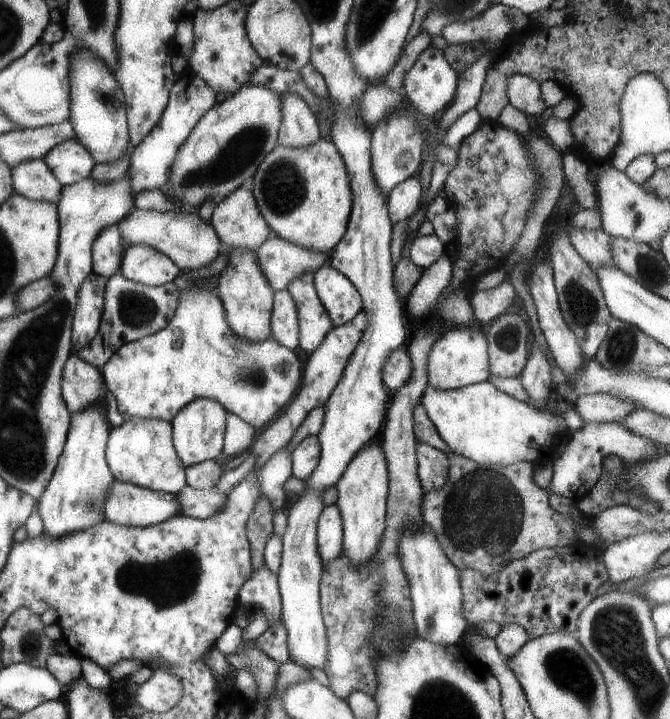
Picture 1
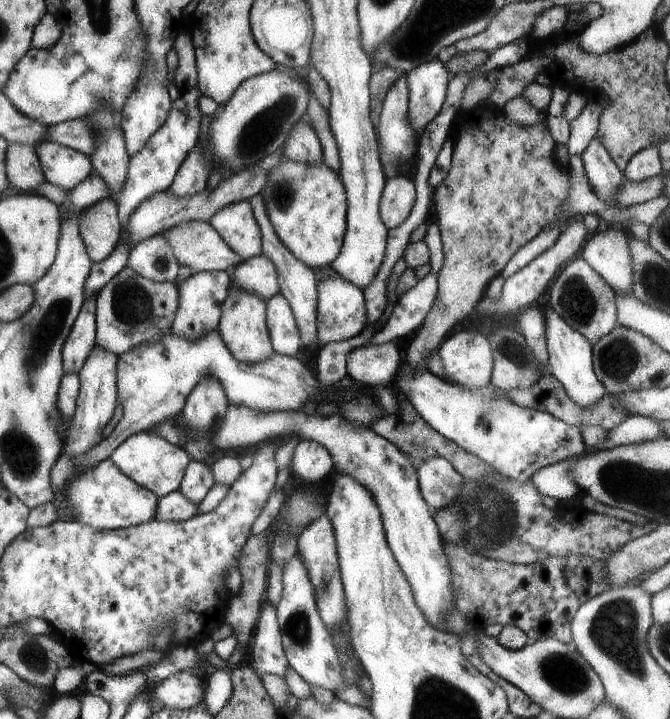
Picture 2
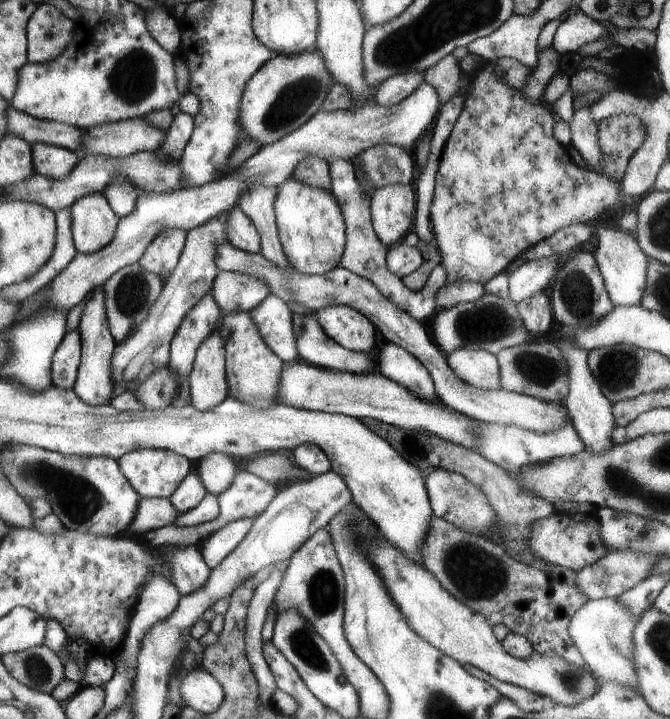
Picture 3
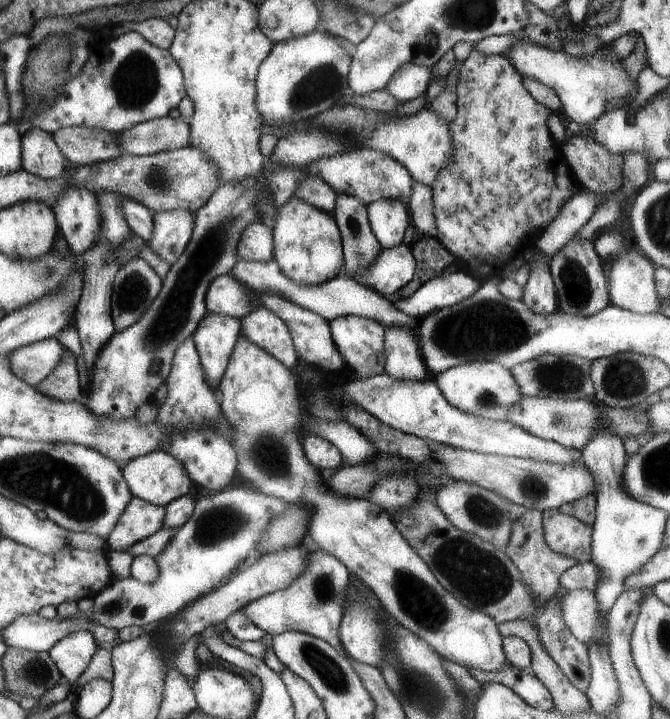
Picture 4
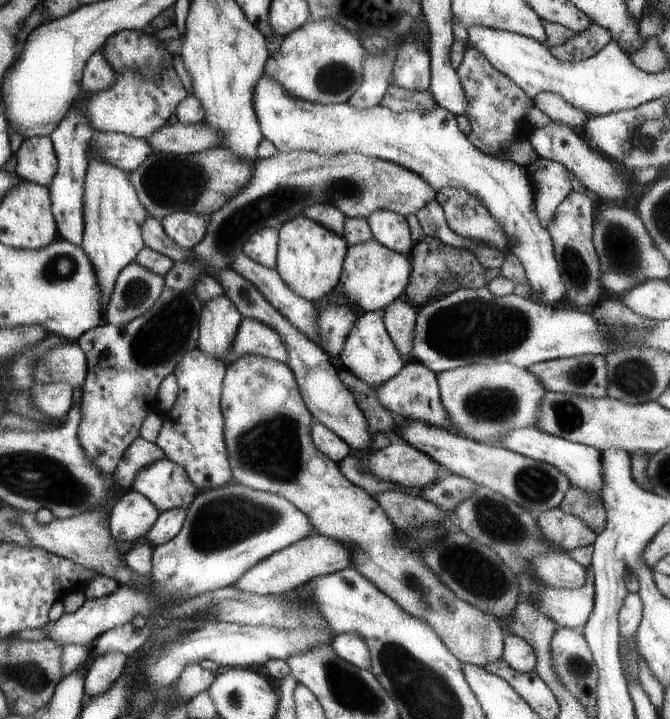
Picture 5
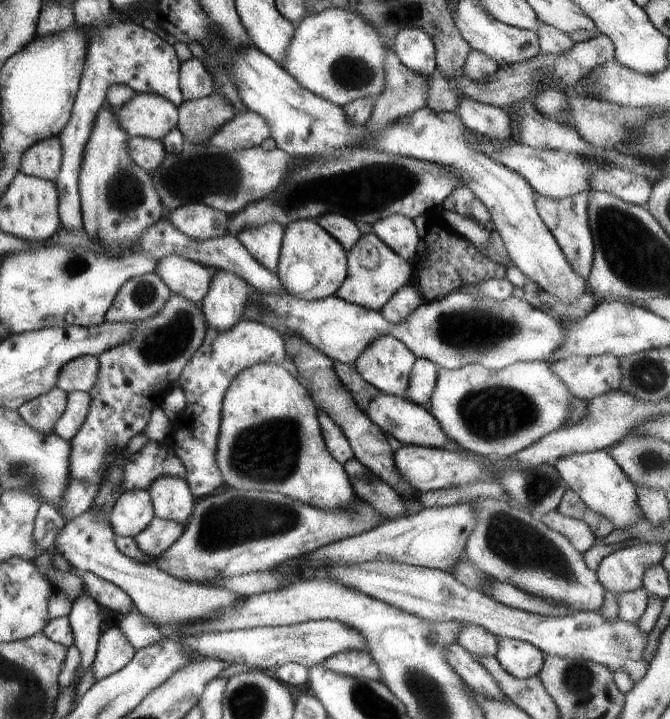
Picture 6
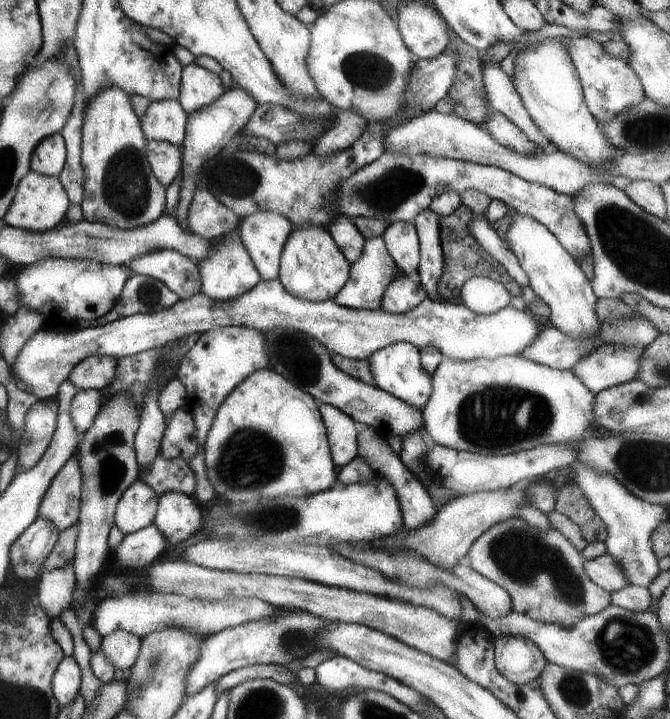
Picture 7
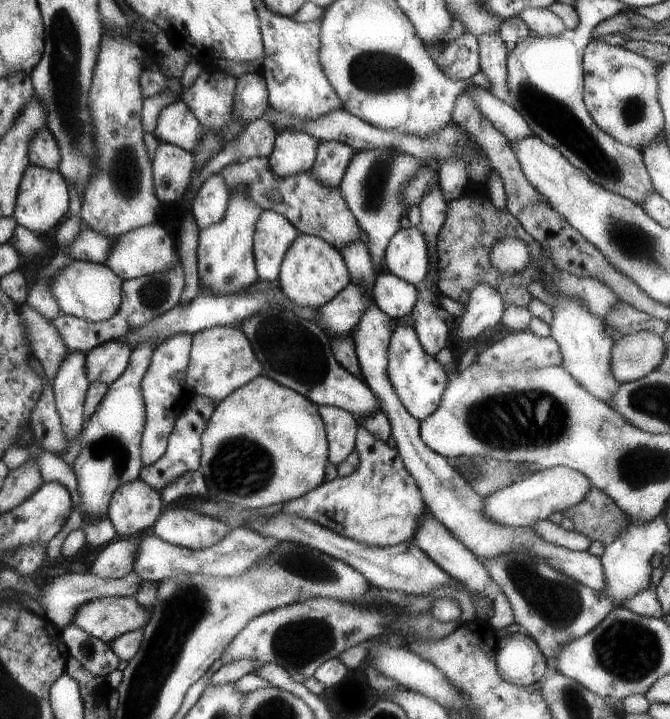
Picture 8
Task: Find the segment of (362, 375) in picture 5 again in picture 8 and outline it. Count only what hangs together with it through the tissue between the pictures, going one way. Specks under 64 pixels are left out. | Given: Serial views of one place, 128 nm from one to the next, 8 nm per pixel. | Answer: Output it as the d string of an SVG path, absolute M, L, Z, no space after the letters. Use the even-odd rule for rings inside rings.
M393 326L387 347L387 380L405 410L417 422L421 422L439 406L441 394L447 384L447 368L443 368L433 357L423 352L411 326Z

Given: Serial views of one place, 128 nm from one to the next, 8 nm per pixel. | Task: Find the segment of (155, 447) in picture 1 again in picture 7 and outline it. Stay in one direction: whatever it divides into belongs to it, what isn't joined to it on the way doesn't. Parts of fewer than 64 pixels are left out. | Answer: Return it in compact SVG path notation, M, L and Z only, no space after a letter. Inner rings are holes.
M168 491L157 496L156 502L153 523L166 537L170 547L175 547L201 529L203 510L191 495Z

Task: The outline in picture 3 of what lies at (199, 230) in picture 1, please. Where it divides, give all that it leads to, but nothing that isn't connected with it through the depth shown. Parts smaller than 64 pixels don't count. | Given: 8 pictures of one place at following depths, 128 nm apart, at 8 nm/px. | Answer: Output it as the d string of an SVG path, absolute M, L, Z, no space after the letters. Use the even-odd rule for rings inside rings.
M228 242L215 246L213 262L218 271L239 272L239 274L247 274L247 276L255 276L255 278L263 280L269 288L269 294L277 296L286 305L290 302L297 302L297 304L307 306L312 313L331 305L355 308L374 324L379 339L397 344L399 348L403 348L405 352L409 352L411 356L414 356L415 360L419 360L419 364L427 369L431 380L433 380L435 394L443 404L455 411L489 424L515 426L515 428L531 430L531 432L537 432L537 434L547 434L549 430L557 430L565 422L572 424L571 414L567 412L567 408L563 403L543 401L501 388L479 390L479 388L469 386L469 384L457 379L447 366L446 356L439 352L439 348L427 336L422 323L413 320L403 310L399 310L393 302L389 302L369 280L365 280L365 278L357 276L339 265L320 275L306 275L296 271L287 272L287 270L279 270L277 266L273 266L261 254L240 251Z

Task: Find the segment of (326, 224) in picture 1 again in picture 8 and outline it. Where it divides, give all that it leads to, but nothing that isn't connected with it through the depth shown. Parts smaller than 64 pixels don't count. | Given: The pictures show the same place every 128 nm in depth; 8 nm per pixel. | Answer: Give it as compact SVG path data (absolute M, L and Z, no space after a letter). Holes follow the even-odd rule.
M298 233L291 242L279 265L278 277L275 280L278 288L295 306L319 308L322 304L335 298L349 282L349 273L340 252L331 244L317 236Z

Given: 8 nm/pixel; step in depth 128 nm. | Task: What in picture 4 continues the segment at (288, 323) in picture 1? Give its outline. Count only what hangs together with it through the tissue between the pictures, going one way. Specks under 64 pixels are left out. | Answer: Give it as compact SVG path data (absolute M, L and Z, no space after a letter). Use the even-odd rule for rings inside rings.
M261 305L242 316L239 334L243 340L249 340L257 348L274 356L283 366L294 369L297 353L287 326L265 306Z

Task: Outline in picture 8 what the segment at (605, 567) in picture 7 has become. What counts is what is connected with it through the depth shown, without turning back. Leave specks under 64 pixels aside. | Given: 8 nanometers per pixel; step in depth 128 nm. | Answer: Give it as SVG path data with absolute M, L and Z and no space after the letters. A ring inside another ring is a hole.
M355 240L355 242L347 244L341 250L340 255L346 264L349 282L361 284L365 288L367 296L369 296L367 306L361 312L361 318L355 322L355 326L351 330L351 338L359 361L359 370L361 370L361 379L367 384L371 394L375 396L375 400L379 400L379 410L389 420L390 436L395 441L397 454L399 454L399 458L403 462L403 468L406 468L411 478L415 480L426 511L431 513L437 522L447 528L457 542L461 542L480 561L497 558L497 556L507 554L507 552L511 554L515 550L527 550L533 560L539 560L539 562L563 572L566 576L573 578L585 587L602 592L607 582L604 579L599 557L589 554L587 551L572 551L555 546L555 544L549 544L541 540L530 527L513 528L513 526L505 526L489 520L483 514L483 504L481 504L483 498L473 492L471 486L461 478L460 474L455 472L455 469L446 458L439 456L436 452L431 452L431 449L423 444L418 431L420 422L417 422L405 410L403 404L399 402L395 391L391 388L389 380L387 380L387 347L391 336L391 318L388 318L385 312L381 312L375 306L373 298L371 298L371 286L373 286L373 280L375 280L375 276L373 276L375 268L371 264L368 250L365 244Z

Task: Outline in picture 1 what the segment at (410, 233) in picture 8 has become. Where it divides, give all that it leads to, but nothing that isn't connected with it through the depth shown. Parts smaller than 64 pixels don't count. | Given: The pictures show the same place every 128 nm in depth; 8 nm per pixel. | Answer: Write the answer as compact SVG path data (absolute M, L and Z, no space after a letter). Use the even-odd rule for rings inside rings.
M418 174L402 180L387 194L385 207L392 224L409 218L417 210L421 194L423 194L423 188L421 188Z

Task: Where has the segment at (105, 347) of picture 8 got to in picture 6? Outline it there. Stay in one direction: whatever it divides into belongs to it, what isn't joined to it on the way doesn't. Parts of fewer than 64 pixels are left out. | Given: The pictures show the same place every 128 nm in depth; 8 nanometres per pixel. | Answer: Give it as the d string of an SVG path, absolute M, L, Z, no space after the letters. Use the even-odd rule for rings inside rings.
M77 356L77 358L69 360L67 364L63 364L63 368L59 368L55 387L66 393L87 392L97 380L97 368L99 368L99 364L97 364L96 356Z

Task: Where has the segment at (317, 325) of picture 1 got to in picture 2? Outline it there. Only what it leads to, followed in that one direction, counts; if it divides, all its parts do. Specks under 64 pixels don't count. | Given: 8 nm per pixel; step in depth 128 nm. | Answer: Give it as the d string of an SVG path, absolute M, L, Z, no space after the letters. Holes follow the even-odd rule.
M259 193L253 195L248 201L249 206L251 206L251 212L253 212L253 218L255 218L255 222L257 222L257 226L259 226L260 230L261 254L263 254L267 260L271 260L271 264L273 268L275 268L275 276L277 277L277 284L279 284L279 293L283 295L283 298L289 303L289 308L293 313L293 318L295 319L297 330L299 331L301 344L311 346L311 344L315 344L315 340L317 340L317 280L315 280L315 273L311 268L307 268L305 264L301 264L299 260L283 246L283 243L275 234L273 226L271 226Z

